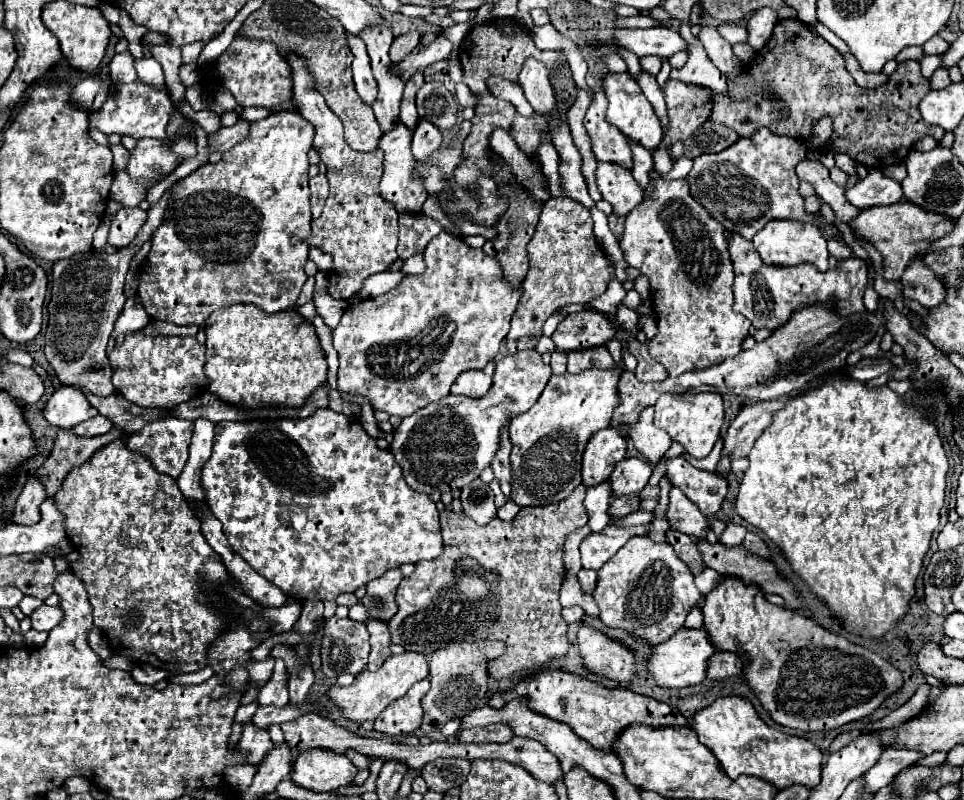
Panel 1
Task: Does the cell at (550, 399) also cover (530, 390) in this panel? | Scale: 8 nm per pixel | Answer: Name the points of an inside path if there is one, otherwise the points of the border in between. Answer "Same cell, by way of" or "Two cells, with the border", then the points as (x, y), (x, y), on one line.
Two cells, with the border (510, 423), (515, 416), (527, 412), (531, 406), (537, 403), (552, 375)

